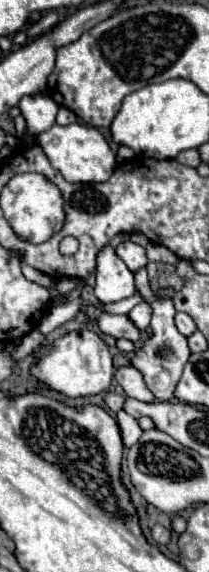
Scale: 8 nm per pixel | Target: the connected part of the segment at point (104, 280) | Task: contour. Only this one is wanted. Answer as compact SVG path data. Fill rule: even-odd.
M106 245L96 259L96 297L102 303L114 303L132 295L136 295L134 273L118 259L116 251Z

